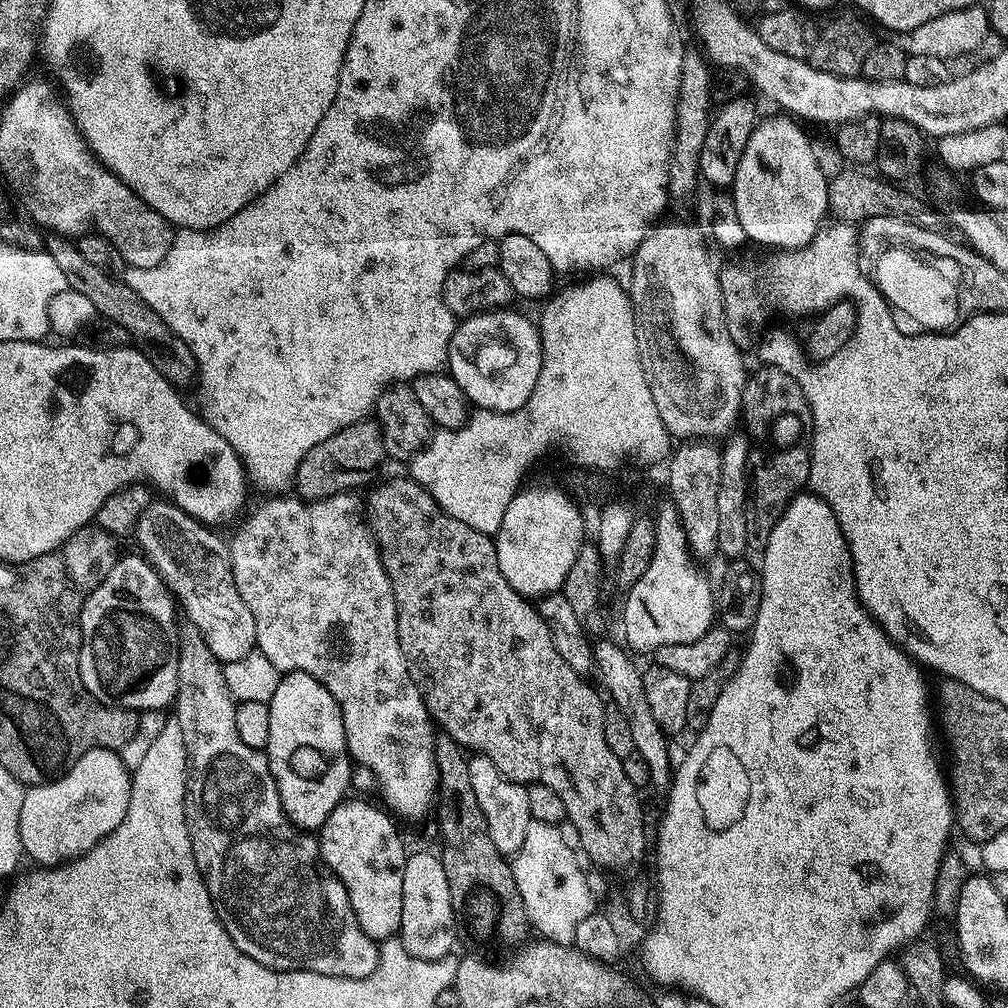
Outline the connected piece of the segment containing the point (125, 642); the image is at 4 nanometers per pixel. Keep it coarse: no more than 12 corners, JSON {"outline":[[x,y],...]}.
{"outline":[[121,555],[80,615],[94,698],[164,710],[180,657],[173,593]]}

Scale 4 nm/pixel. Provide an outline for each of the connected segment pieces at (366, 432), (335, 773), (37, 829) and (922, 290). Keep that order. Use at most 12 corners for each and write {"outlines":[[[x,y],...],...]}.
{"outlines":[[[359,420],[302,458],[301,500],[373,483],[386,453],[379,424]],[[305,672],[266,703],[280,807],[318,830],[349,795],[342,710]],[[95,748],[29,787],[23,855],[59,866],[126,818],[132,772]],[[908,244],[868,248],[861,272],[915,325],[944,334],[982,314],[964,304],[964,264]]]}

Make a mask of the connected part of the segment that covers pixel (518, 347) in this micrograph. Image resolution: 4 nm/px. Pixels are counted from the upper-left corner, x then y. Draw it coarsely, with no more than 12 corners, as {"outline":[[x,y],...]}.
{"outline":[[517,310],[461,319],[447,371],[477,409],[513,412],[542,370]]}

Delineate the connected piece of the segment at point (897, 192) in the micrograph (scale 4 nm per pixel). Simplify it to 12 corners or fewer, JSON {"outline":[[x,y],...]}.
{"outline":[[864,170],[828,181],[837,221],[902,218],[947,233],[949,221],[907,187]]}

